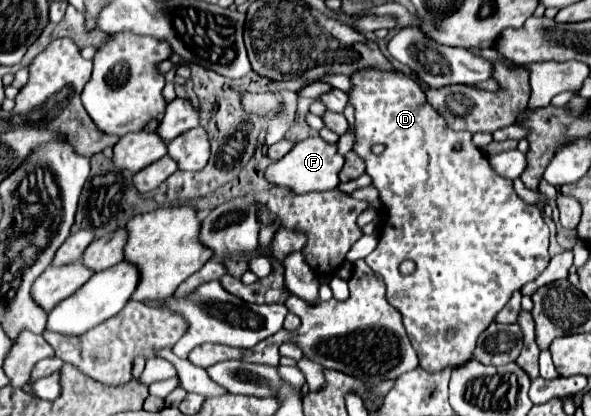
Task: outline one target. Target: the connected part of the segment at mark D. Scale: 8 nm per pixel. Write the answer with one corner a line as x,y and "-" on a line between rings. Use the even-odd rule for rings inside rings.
366,70
366,72
356,72
356,76
350,78
352,80
352,90
348,92
350,96
350,104
354,104
356,110
356,122
354,122
354,134
356,134
356,142
354,142
354,152
366,162
366,172
372,176
372,184
378,188
380,192
380,202
384,204
386,212
384,214
384,224
380,228
380,244
376,246
376,250
366,258
368,266
378,272
384,282
386,282
386,296
388,300
402,312
402,320
404,320
404,328
408,332
408,338
418,354
420,366
436,372
444,366
460,366
466,360
472,358
472,352
476,348
476,338
480,336
480,332
484,332
484,328
488,328
488,324
494,322
494,316
500,312
500,308
506,306
506,302
510,300
514,290
520,290
526,282
534,280
540,276
540,272
548,266
550,256
548,256
548,244
550,244
550,228
544,222
542,210
536,204
526,204
522,198
518,198
518,194
512,188
512,180
498,176
496,172
492,172
486,154
482,154
474,144
472,144
472,134
470,132
454,132
452,128
446,126
444,118
426,102
424,92
418,88
418,84
414,80
410,80
406,74
400,72
376,72
376,70
-
374,144
384,144
386,150
384,154
376,156
372,152
-
404,260
414,260
416,262
416,270
408,276
400,274
398,266

